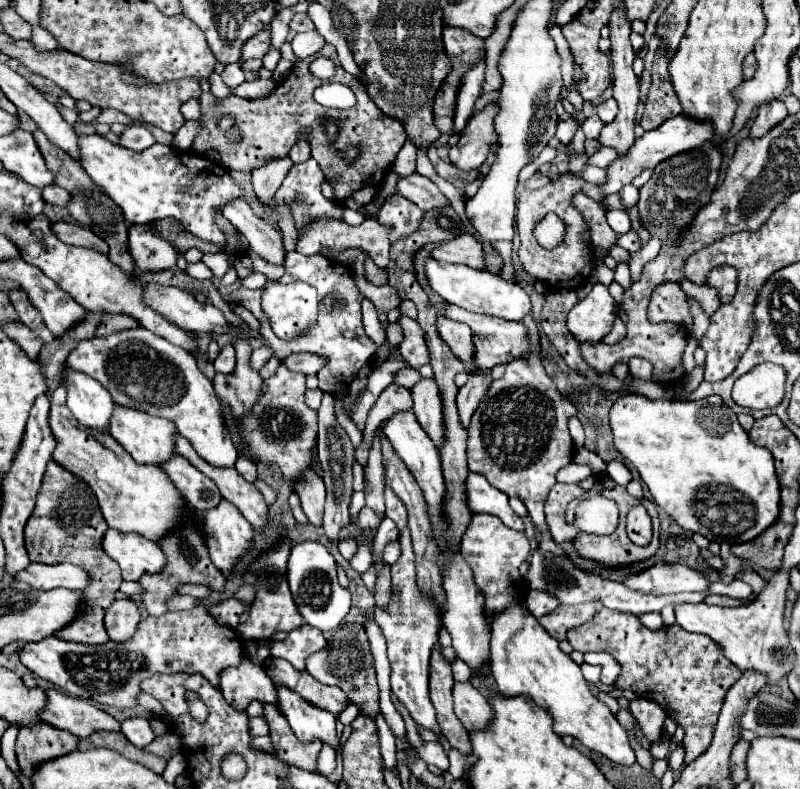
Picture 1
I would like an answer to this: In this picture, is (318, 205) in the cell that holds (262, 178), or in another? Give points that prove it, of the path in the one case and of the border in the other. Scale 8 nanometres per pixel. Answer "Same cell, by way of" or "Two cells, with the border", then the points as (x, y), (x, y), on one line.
Two cells, with the border (269, 205), (274, 200), (274, 196), (294, 164)

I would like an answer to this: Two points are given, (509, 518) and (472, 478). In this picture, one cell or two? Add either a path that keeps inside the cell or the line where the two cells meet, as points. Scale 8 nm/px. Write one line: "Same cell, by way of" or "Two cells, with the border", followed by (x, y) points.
Same cell, by way of (487, 490)

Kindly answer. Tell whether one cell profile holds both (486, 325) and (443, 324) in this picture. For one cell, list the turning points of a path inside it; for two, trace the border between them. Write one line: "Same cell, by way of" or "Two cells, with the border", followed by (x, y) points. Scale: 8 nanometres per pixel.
Two cells, with the border (443, 315), (453, 321), (466, 323), (470, 327), (473, 334), (473, 359), (478, 367)

